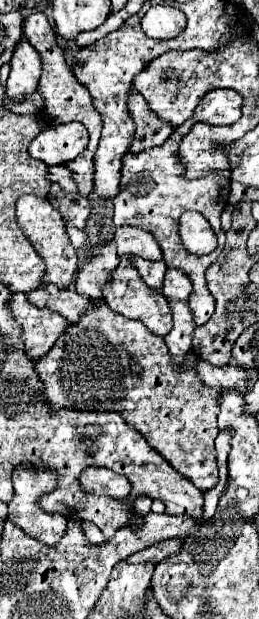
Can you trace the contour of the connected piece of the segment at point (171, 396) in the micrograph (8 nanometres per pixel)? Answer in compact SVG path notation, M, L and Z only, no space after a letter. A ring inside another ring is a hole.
M107 305L105 307L97 307L97 311L89 311L89 315L85 315L85 319L81 319L81 323L75 323L75 325L71 325L69 327L69 331L65 331L65 335L61 335L61 339L51 347L51 351L45 355L45 359L39 359L37 363L35 363L35 371L37 371L37 375L39 375L39 379L43 381L43 387L45 387L45 401L49 403L49 407L53 409L53 411L59 411L59 409L77 409L77 411L117 411L119 415L123 415L123 419L131 425L131 427L135 427L139 433L143 433L143 437L149 441L149 445L155 449L155 451L159 451L185 479L189 479L195 487L199 487L203 493L205 491L209 491L209 489L213 489L215 485L217 485L217 481L219 481L219 471L217 471L217 455L215 455L215 437L217 437L217 433L219 433L219 427L217 427L217 395L219 395L219 389L217 387L205 387L199 379L197 379L197 373L193 371L193 355L189 355L187 357L187 363L185 365L181 365L181 367L175 367L173 363L171 363L171 355L169 355L169 351L167 351L167 347L165 347L165 341L163 341L163 337L157 337L157 335L153 335L141 321L131 321L131 319L127 319L127 317L123 317L123 315L119 315L119 313L115 313L115 311L111 311ZM131 357L135 357L139 363L141 363L141 375L133 375L131 371L129 371L129 359Z

